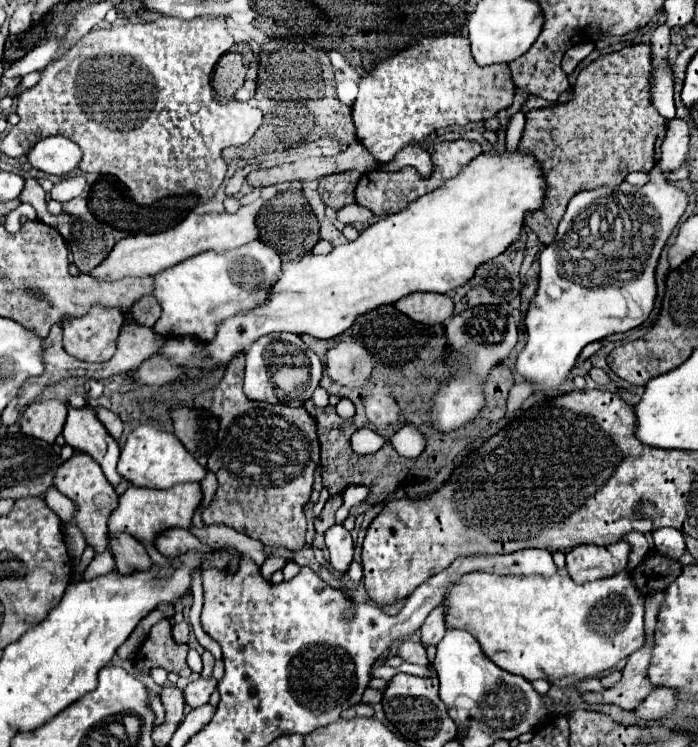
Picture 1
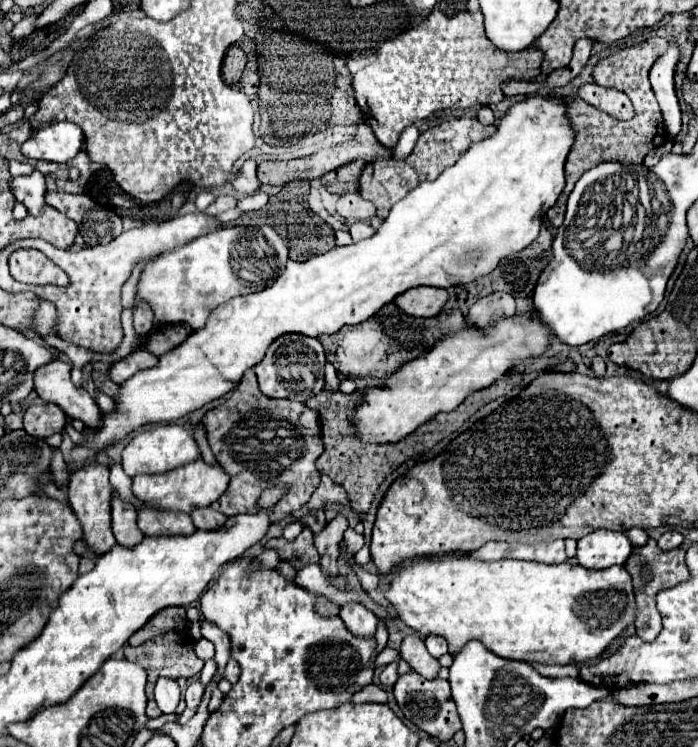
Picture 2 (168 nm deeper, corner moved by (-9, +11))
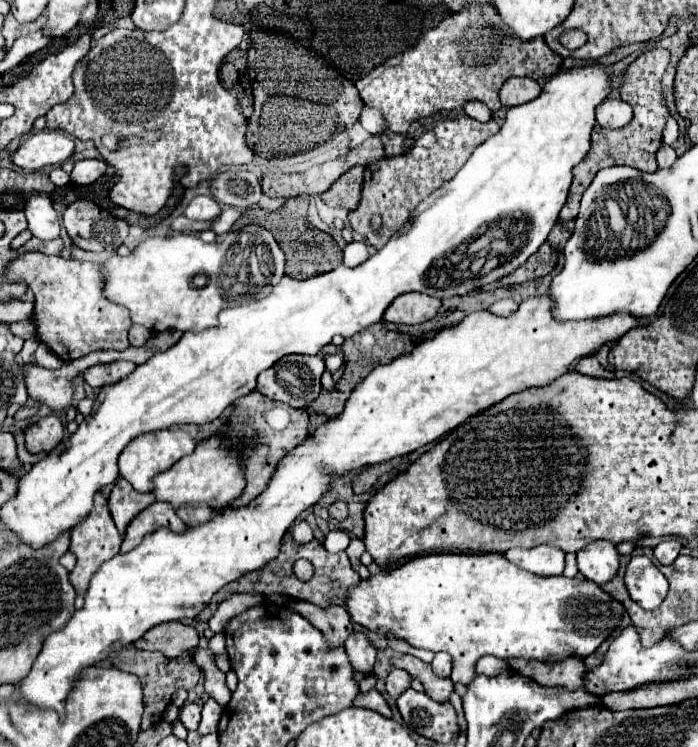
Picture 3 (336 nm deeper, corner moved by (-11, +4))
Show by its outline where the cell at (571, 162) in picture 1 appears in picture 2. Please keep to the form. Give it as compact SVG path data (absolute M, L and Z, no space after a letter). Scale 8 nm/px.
M652 37L652 39L644 41L644 43L638 43L638 45L620 49L620 51L604 57L594 67L592 77L594 77L594 83L596 85L622 91L622 93L626 93L630 97L630 101L634 105L634 111L636 111L634 119L630 119L630 121L618 121L618 119L610 117L608 113L596 109L594 105L582 101L580 97L574 97L568 103L568 119L570 119L572 129L576 133L576 141L574 141L574 145L570 149L570 155L566 159L566 187L564 187L562 195L558 197L556 205L546 213L546 219L554 227L560 227L562 221L564 221L566 199L568 199L570 191L574 189L574 183L592 165L600 165L600 163L606 163L606 161L614 161L614 163L622 163L622 165L628 165L628 163L630 165L638 165L638 163L642 163L642 159L650 151L658 149L660 145L664 145L670 139L668 133L666 133L666 127L662 123L662 115L660 115L660 107L658 107L656 97L654 97L654 91L652 91L652 87L648 83L648 71L650 71L652 63L660 55L662 55L660 39L658 37Z

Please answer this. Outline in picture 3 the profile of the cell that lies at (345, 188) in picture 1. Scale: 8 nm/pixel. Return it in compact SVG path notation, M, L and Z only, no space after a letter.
M354 166L344 176L340 176L340 180L336 180L336 184L332 184L332 188L320 196L324 200L324 204L328 204L332 208L354 210L360 202L362 172L364 172L362 166Z

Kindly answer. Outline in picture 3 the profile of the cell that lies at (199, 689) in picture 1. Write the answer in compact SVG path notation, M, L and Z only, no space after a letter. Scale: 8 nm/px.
M196 702L194 704L184 704L180 708L180 720L186 726L186 730L196 730L198 728L198 724L200 724L200 710L202 710L202 706L196 704Z

